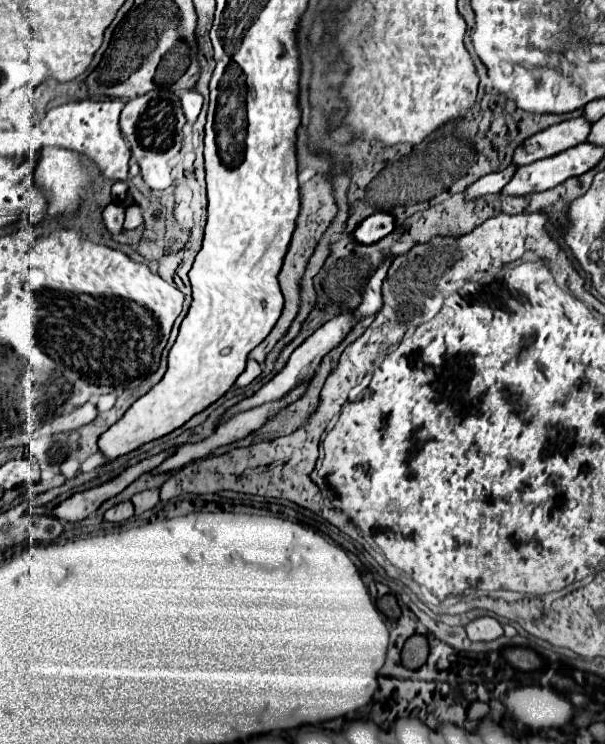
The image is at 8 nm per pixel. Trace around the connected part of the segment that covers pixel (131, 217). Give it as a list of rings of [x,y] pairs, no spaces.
[[[130,205],[126,209],[126,219],[124,219],[124,229],[136,229],[144,223],[144,215],[142,215],[142,209],[140,205]]]

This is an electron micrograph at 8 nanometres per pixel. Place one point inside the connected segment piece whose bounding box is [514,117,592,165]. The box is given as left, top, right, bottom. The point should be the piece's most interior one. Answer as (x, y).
(558, 138)

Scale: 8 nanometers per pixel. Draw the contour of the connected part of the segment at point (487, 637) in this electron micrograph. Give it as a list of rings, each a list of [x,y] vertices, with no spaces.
[[[480,617],[466,625],[470,641],[494,641],[502,635],[502,625],[494,617]]]

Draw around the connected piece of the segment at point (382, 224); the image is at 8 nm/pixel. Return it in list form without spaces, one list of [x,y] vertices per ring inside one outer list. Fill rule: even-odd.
[[[374,213],[358,225],[358,229],[354,231],[354,239],[360,243],[374,243],[376,239],[382,239],[388,233],[392,233],[394,227],[396,227],[394,215]]]

